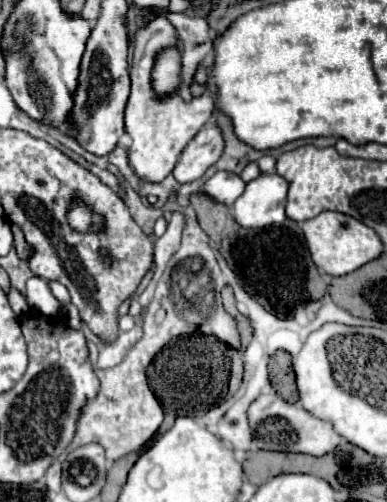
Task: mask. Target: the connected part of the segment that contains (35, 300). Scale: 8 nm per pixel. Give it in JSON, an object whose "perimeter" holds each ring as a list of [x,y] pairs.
{"perimeter":[[[32,276],[28,280],[28,292],[26,292],[26,300],[28,300],[28,306],[44,316],[56,316],[60,310],[62,310],[62,304],[54,298],[48,282],[44,278],[38,278],[38,276]]]}

